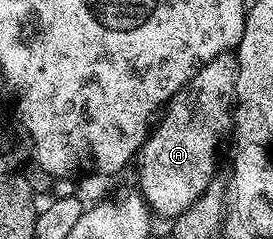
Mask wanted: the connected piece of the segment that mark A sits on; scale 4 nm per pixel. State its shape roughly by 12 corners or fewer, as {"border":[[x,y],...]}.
{"border":[[212,58],[135,156],[139,194],[169,221],[218,174],[237,60]]}

